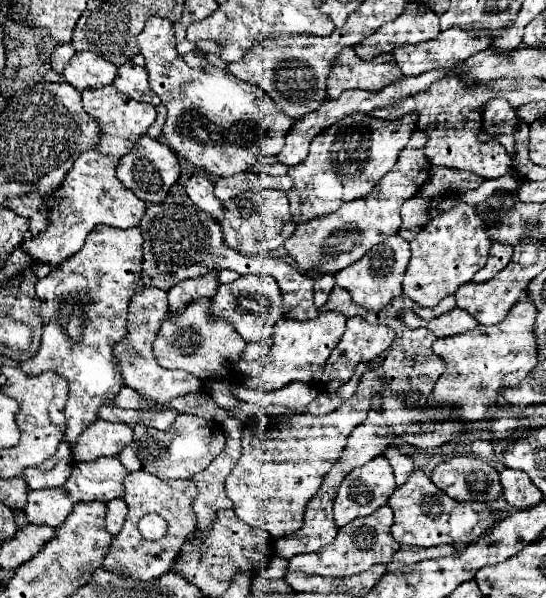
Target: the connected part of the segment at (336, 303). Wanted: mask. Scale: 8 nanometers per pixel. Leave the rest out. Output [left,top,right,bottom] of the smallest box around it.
[321,285,369,317]

